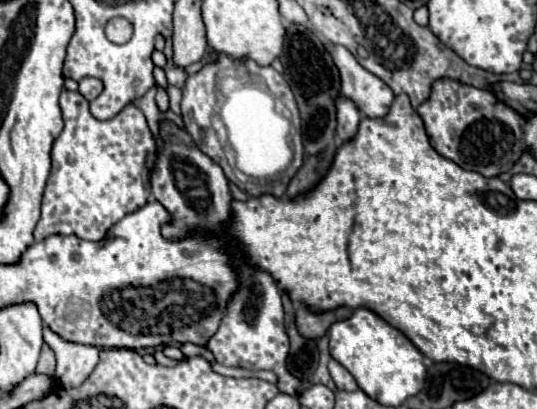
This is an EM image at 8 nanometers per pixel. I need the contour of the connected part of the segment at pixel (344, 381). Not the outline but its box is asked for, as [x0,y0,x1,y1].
[329,359,357,391]

